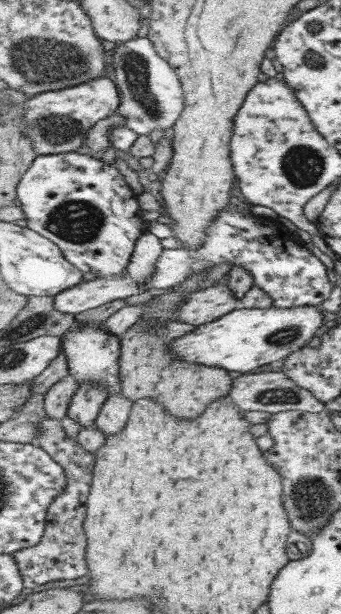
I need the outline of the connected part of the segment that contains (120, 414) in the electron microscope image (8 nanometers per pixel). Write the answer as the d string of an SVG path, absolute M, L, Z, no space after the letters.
M122 391L108 397L97 421L97 426L106 433L106 438L118 435L127 426L131 409L133 400L129 400Z

